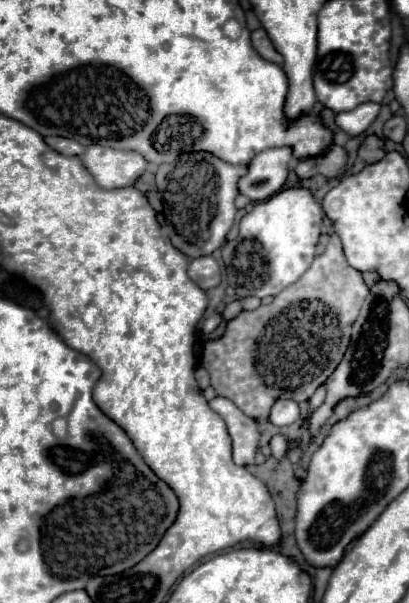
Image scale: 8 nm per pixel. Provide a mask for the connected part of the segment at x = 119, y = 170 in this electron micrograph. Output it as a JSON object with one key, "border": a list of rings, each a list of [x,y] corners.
{"border":[[[89,145],[81,155],[81,161],[103,189],[133,185],[147,165],[147,161],[135,151],[117,151],[97,145]]]}

